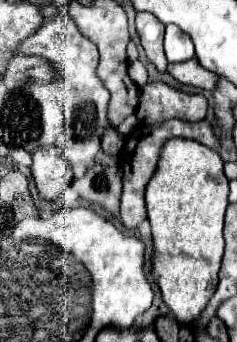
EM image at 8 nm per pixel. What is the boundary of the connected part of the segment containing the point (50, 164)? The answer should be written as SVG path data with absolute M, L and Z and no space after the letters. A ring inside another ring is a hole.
M39 146L31 156L31 174L39 194L47 200L57 200L73 182L73 172L63 150L57 146Z

